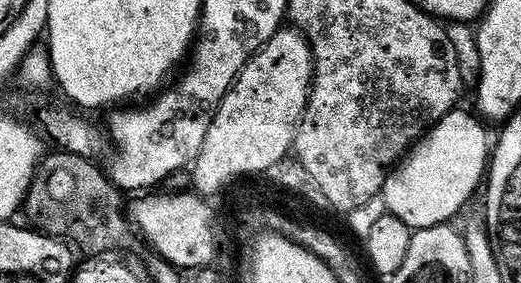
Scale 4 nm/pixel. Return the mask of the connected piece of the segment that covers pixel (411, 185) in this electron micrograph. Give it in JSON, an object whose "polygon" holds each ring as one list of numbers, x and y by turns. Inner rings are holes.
{"polygon":[[455,108,434,126,431,126,413,146,408,153,386,175,386,182,382,185,380,197,386,205,387,211,394,214,404,224,414,230,423,230,426,226,441,226,451,221,450,217,469,200,474,194,474,189,479,189,484,175,488,170,488,142,486,146,486,130,481,126,473,113]]}

